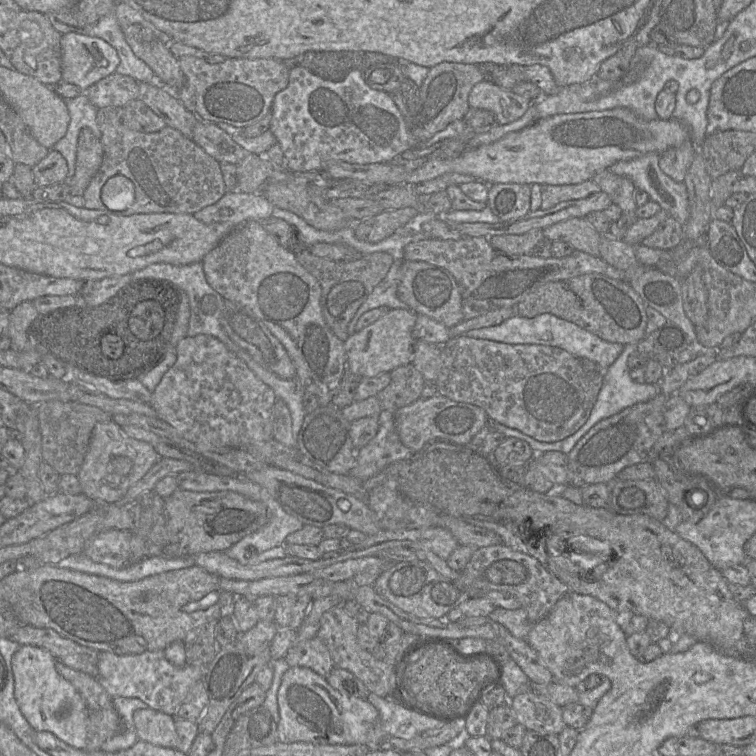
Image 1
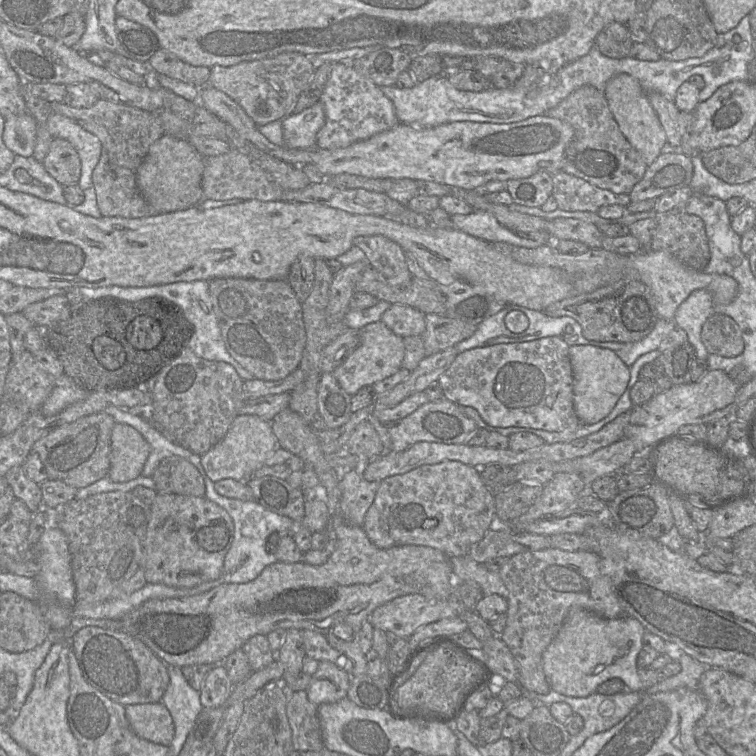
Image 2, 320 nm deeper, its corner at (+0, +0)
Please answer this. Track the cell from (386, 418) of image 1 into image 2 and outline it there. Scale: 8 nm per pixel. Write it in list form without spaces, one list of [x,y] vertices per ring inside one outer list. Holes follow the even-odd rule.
[[[360,469],[341,473],[341,516],[349,524],[363,526],[365,515],[373,503],[380,482],[367,481]]]

